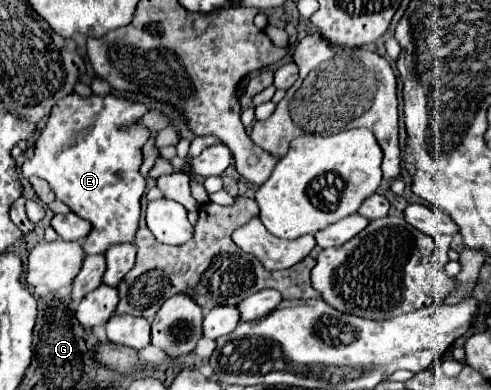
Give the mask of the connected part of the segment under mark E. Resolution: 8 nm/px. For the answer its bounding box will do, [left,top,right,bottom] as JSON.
[21,93,151,253]

